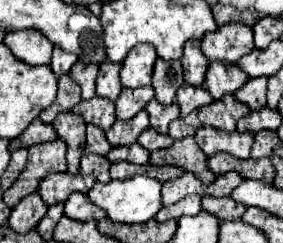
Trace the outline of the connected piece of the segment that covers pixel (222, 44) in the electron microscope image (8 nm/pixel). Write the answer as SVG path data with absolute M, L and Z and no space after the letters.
M228 23L218 27L218 31L208 33L202 41L202 51L206 59L224 61L224 63L238 63L240 57L248 55L254 49L252 29L240 23Z

